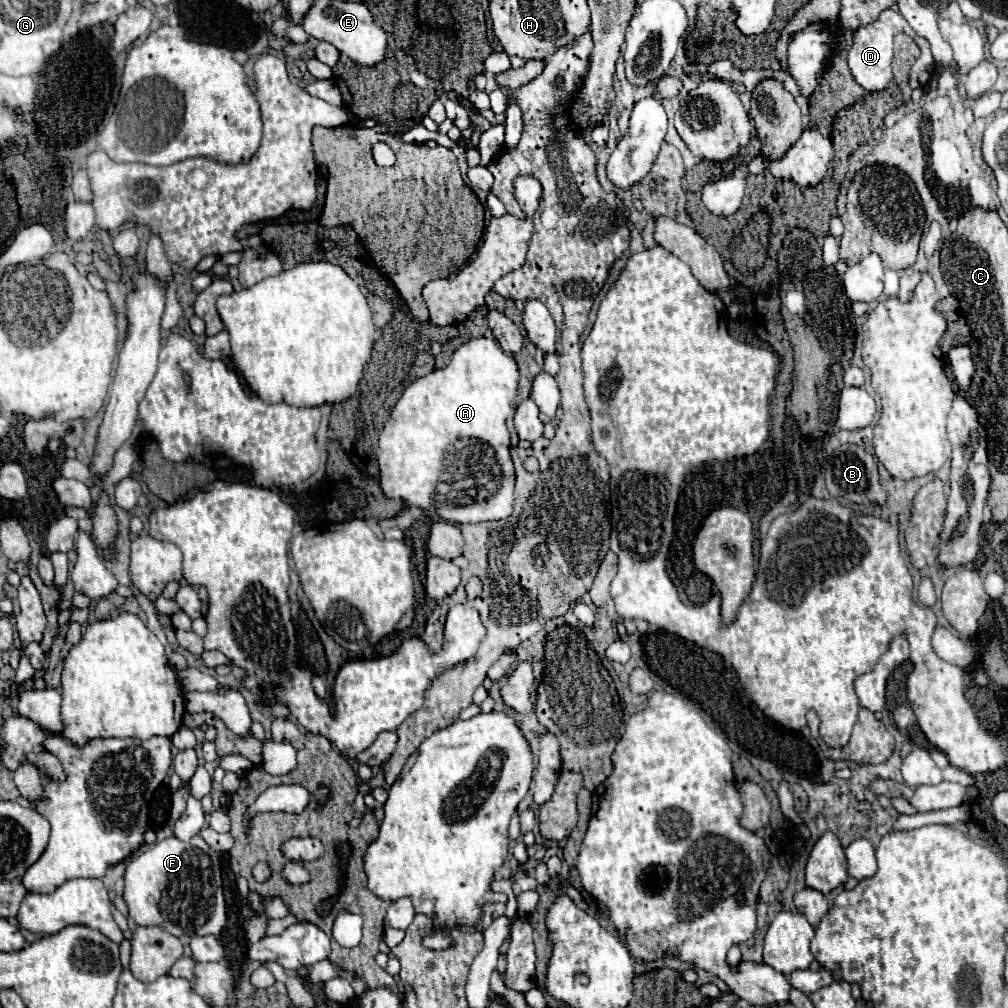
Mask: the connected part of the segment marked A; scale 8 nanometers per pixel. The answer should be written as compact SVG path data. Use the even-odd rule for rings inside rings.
M473 338L465 344L461 344L445 368L433 370L431 374L409 384L405 388L403 396L399 398L397 406L393 408L387 424L383 426L383 430L379 434L379 442L377 442L377 460L379 460L379 468L381 468L381 488L383 488L385 496L403 500L409 506L419 506L421 510L437 514L441 520L447 520L453 524L479 524L479 522L495 520L497 516L511 514L513 490L515 490L515 472L513 472L513 462L511 462L511 454L509 454L511 444L509 444L509 432L507 432L505 420L515 410L513 402L517 398L517 384L519 384L519 366L517 366L515 358L511 354L505 354L501 350L499 342L491 340L491 338Z

